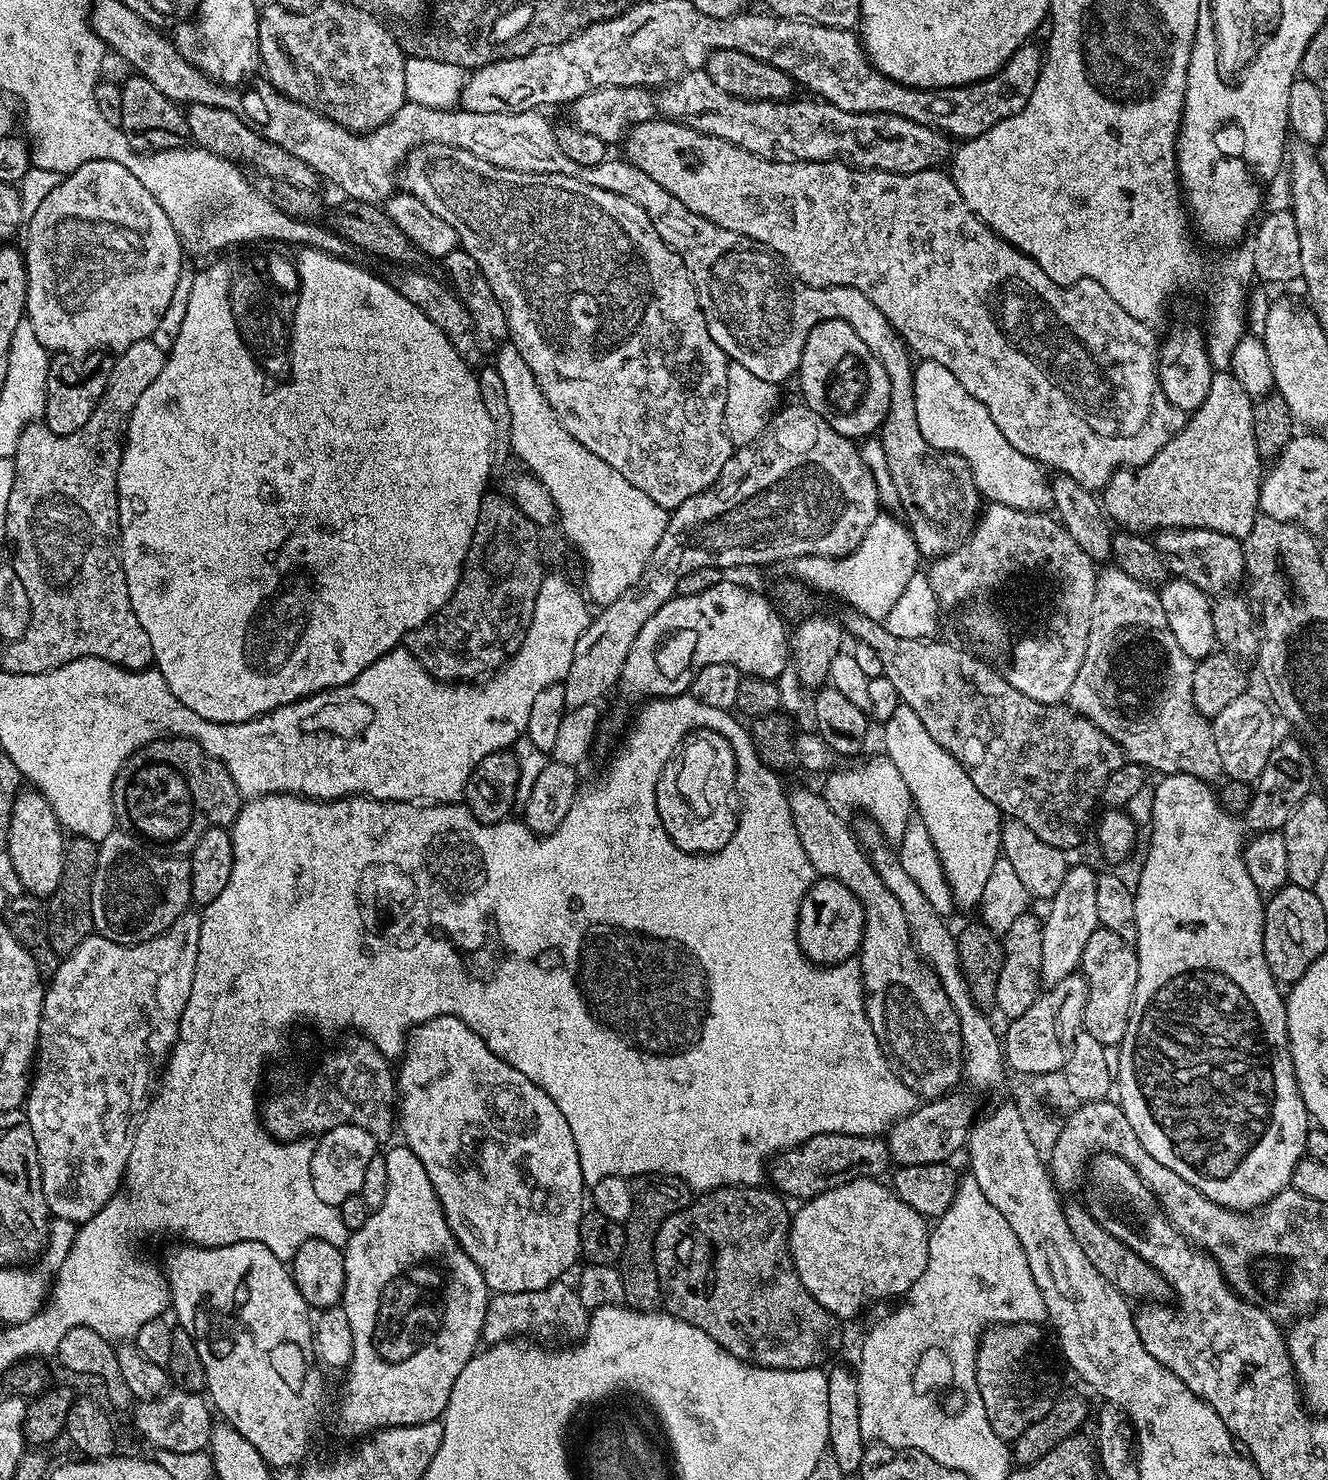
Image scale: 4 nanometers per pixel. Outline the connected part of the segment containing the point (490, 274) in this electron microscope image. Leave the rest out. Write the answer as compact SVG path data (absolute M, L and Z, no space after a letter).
M422 144L414 149L404 159L398 173L398 184L403 191L418 198L418 202L430 206L438 218L454 226L459 247L468 252L474 262L478 262L482 274L486 274L486 282L490 282L490 290L494 290L494 298L498 298L506 314L510 343L518 346L522 358L526 358L526 366L534 370L534 378L538 378L538 386L546 402L550 402L554 414L558 414L558 422L575 440L582 442L590 454L598 454L606 466L614 466L614 470L618 470L626 482L638 486L642 494L650 494L650 498L654 498L654 502L663 508L671 510L682 506L686 498L694 498L694 494L712 487L712 483L722 474L722 466L726 466L734 451L728 431L724 429L730 361L718 342L710 338L708 323L700 309L700 293L696 291L692 275L671 244L662 239L658 230L654 230L642 206L634 206L630 198L622 198L610 190L590 186L582 182L579 176L496 168L473 152L452 148L449 144Z

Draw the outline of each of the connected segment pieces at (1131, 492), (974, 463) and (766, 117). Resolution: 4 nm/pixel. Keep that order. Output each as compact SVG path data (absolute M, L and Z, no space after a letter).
M1229 370L1213 371L1210 390L1202 406L1185 419L1182 430L1150 458L1136 468L1119 468L1102 489L1102 507L1109 519L1124 530L1161 528L1214 528L1228 536L1243 538L1254 526L1260 507L1262 457L1254 442L1254 398L1242 390L1238 378Z
M920 360L912 374L912 385L922 438L939 452L953 452L963 458L972 469L976 488L985 501L1027 512L1047 513L1052 508L1052 486L1045 469L1006 442L1002 430L994 426L994 418L990 418L990 410L971 396L946 366L938 366L933 360Z
M704 70L687 72L681 80L667 85L661 92L664 93L658 96L658 108L667 119L684 124L695 132L717 136L734 146L742 146L742 150L750 150L750 154L764 156L767 160L839 160L857 168L914 174L927 168L940 168L943 160L945 163L954 151L953 141L937 128L922 126L901 116L887 116L881 112L847 112L819 98L793 98L787 102L743 100L714 86Z

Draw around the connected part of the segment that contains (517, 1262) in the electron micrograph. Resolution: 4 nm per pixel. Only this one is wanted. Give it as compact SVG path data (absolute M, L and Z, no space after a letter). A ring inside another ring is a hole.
M439 1016L433 1020L427 1020L425 1024L418 1024L408 1034L408 1043L404 1045L404 1055L398 1064L398 1128L404 1131L403 1143L414 1154L418 1154L418 1162L422 1162L426 1175L430 1178L430 1182L434 1186L434 1194L438 1194L438 1202L444 1211L446 1222L450 1226L450 1230L454 1234L456 1243L462 1246L462 1250L474 1262L474 1266L478 1266L478 1270L482 1274L482 1278L486 1282L486 1286L493 1293L509 1292L510 1294L518 1294L519 1292L529 1292L530 1290L542 1290L546 1286L557 1283L572 1268L575 1260L581 1259L580 1255L580 1219L586 1211L586 1185L584 1183L584 1167L580 1165L580 1155L578 1154L578 1146L574 1146L574 1134L570 1134L570 1122L566 1122L566 1114L562 1114L562 1110L558 1110L558 1106L554 1106L554 1098L550 1098L550 1094L546 1094L546 1090L542 1090L534 1082L530 1082L530 1078L526 1078L526 1074L522 1074L522 1070L518 1070L514 1066L510 1066L502 1058L498 1058L494 1054L494 1050L488 1043L478 1034L474 1034L474 1030L470 1030L470 1026L466 1026L466 1022L462 1022L456 1016Z

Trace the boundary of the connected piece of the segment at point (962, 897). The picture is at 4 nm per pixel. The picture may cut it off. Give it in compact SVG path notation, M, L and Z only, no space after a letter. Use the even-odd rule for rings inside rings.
M900 703L890 714L890 718L883 721L884 728L884 748L883 755L898 766L898 771L902 773L902 779L906 781L906 787L909 788L912 795L915 815L930 830L930 842L934 842L934 850L938 850L938 858L942 862L942 870L946 874L946 882L950 886L952 895L952 906L957 913L972 912L975 913L981 907L982 893L985 889L985 883L989 880L990 870L994 867L994 862L1002 856L1000 850L1000 829L1002 827L1002 813L999 808L990 802L970 782L970 774L966 774L964 767L955 760L930 734L926 734L926 726L910 710L910 706Z

